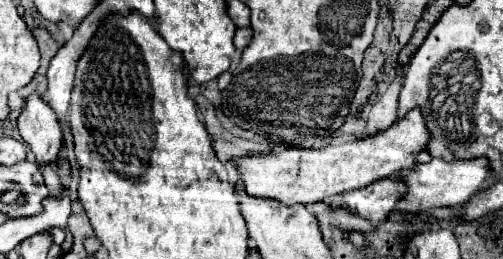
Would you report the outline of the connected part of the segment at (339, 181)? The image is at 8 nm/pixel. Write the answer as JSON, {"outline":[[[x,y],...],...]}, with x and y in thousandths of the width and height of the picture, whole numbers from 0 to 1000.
{"outline":[[[819,425],[819,432],[807,440],[807,456],[787,463],[787,479],[779,494],[771,494],[767,510],[755,510],[755,517],[736,525],[736,533],[696,541],[688,556],[648,564],[640,579],[628,579],[628,571],[612,571],[612,579],[561,571],[561,579],[541,579],[541,587],[505,587],[501,602],[461,610],[461,633],[469,641],[469,656],[481,680],[481,710],[485,710],[489,749],[497,749],[505,764],[541,764],[541,772],[557,772],[561,788],[624,788],[624,780],[636,780],[636,772],[656,764],[664,749],[724,726],[724,718],[732,718],[748,695],[787,680],[803,649],[819,649],[827,595],[843,579],[843,556],[851,541],[855,541],[855,517],[851,517],[851,494],[843,494],[839,432]]]}

